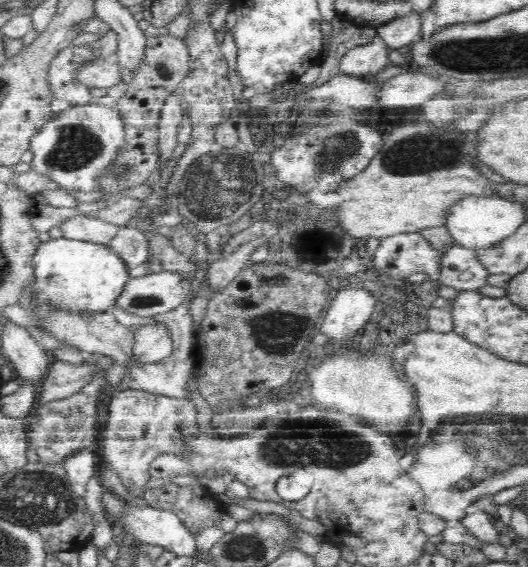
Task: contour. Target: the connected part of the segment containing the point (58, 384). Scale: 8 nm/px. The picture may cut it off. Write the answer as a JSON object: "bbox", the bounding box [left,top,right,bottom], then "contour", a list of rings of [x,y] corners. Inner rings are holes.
{"bbox":[36,352,117,404],"contour":[[[100,352],[85,354],[84,357],[85,359],[80,364],[55,360],[49,374],[45,377],[45,384],[42,384],[38,390],[36,404],[76,394],[100,376],[100,373],[117,363],[112,356]]]}

